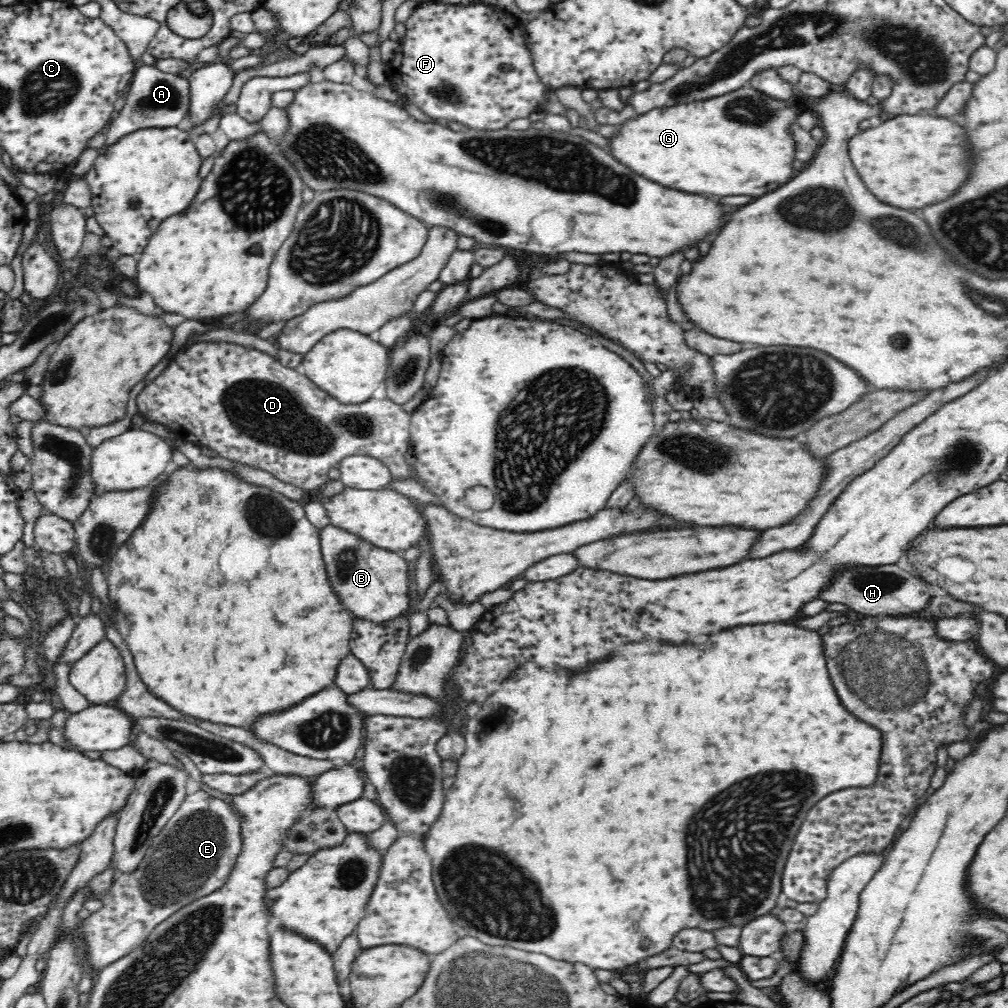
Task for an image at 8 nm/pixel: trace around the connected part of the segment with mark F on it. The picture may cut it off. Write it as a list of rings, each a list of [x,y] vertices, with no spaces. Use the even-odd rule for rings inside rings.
[[[422,2],[405,22],[406,34],[400,44],[400,50],[391,57],[388,62],[395,72],[396,83],[395,89],[399,95],[408,103],[418,107],[422,113],[437,120],[446,120],[447,122],[456,122],[464,125],[465,129],[472,129],[484,132],[496,132],[507,129],[510,123],[518,119],[526,119],[532,113],[542,110],[543,103],[546,100],[549,88],[540,80],[536,74],[533,58],[529,51],[526,39],[524,38],[523,22],[510,13],[506,13],[498,6],[484,6],[484,3],[478,2],[474,6],[446,6],[446,4],[435,2]]]

